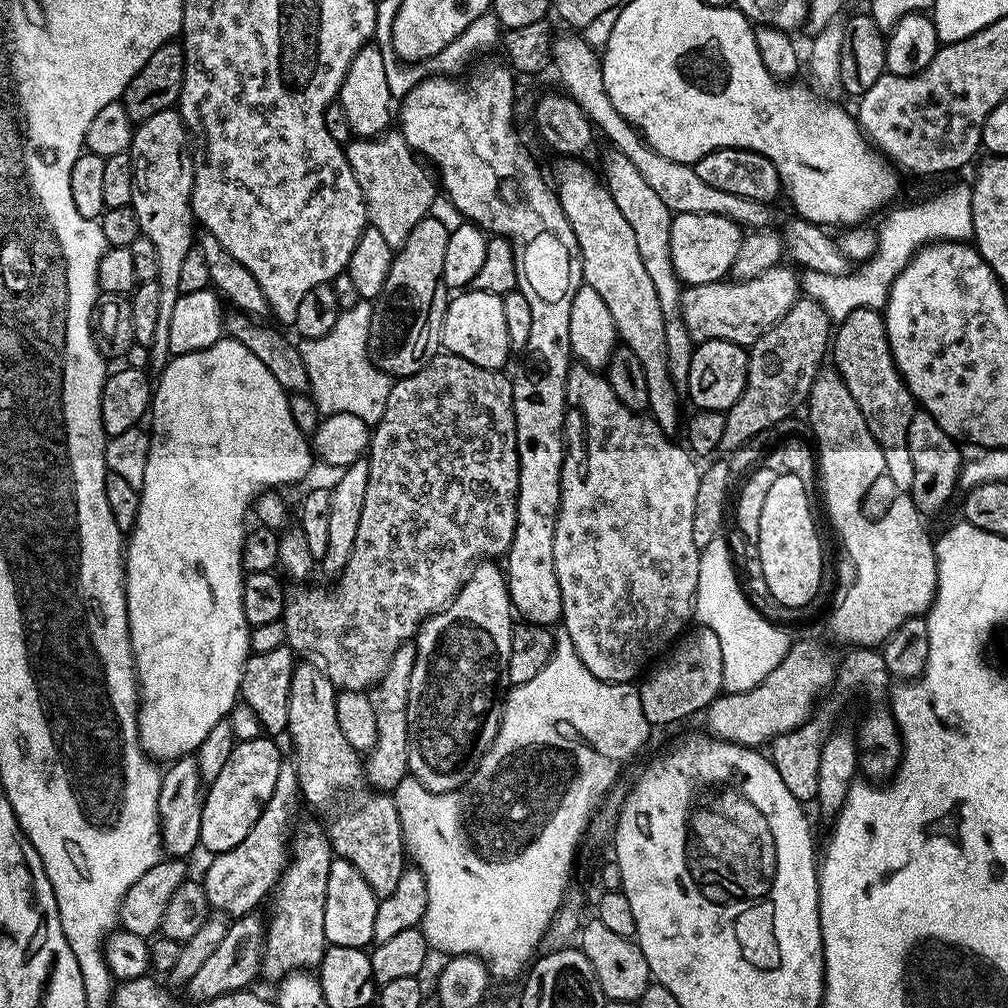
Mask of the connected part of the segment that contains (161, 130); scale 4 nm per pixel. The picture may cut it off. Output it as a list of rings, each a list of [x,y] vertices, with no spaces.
[[[167,108],[158,114],[150,114],[150,118],[139,121],[132,133],[132,147],[130,155],[134,166],[134,194],[132,195],[131,207],[140,223],[140,231],[150,242],[154,242],[154,250],[158,250],[158,274],[155,280],[158,282],[159,305],[158,326],[154,330],[154,338],[148,349],[148,358],[153,369],[159,370],[170,359],[170,317],[174,314],[174,302],[182,294],[178,286],[178,277],[182,271],[182,261],[186,254],[194,246],[194,232],[192,236],[192,183],[194,182],[194,152],[188,148],[190,133],[184,120],[176,108]]]

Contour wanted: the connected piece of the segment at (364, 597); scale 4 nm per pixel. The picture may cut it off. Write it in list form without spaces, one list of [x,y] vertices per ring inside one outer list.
[[[438,354],[428,365],[422,370],[418,370],[413,376],[401,376],[395,381],[390,390],[390,398],[386,398],[386,411],[382,413],[382,418],[371,429],[371,444],[368,445],[366,451],[366,459],[368,462],[368,481],[366,482],[366,502],[362,502],[362,518],[358,518],[358,535],[354,537],[354,550],[350,550],[350,562],[346,562],[344,573],[335,581],[336,592],[332,592],[329,596],[319,596],[316,592],[307,592],[304,586],[296,592],[296,597],[285,599],[284,629],[286,630],[286,644],[291,648],[293,653],[299,654],[301,657],[311,657],[319,668],[324,672],[326,678],[330,678],[330,682],[336,689],[345,692],[362,692],[367,693],[369,690],[376,687],[376,683],[388,673],[388,667],[392,661],[392,656],[399,648],[405,647],[420,631],[421,624],[433,616],[435,612],[441,612],[449,602],[452,601],[460,592],[460,587],[468,581],[468,573],[470,569],[481,562],[492,562],[497,558],[507,557],[508,547],[512,545],[514,538],[514,530],[516,529],[516,499],[518,498],[518,446],[516,445],[516,419],[514,418],[514,398],[512,397],[512,382],[511,379],[503,371],[494,368],[483,368],[474,362],[470,362],[461,356],[451,354]]]

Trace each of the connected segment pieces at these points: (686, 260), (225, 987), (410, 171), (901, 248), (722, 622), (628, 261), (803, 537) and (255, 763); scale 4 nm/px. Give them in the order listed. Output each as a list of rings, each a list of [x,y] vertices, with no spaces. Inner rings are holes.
[[[675,213],[670,226],[670,262],[674,262],[681,285],[724,280],[732,271],[732,263],[738,258],[741,239],[740,225],[730,218],[722,218],[718,214]]]
[[[256,914],[238,916],[228,924],[218,950],[214,950],[214,954],[210,954],[210,958],[206,958],[204,965],[198,969],[198,974],[194,974],[194,978],[188,980],[186,991],[193,996],[193,1001],[213,1000],[225,996],[228,992],[247,989],[255,982],[256,975],[258,977],[261,975],[266,924],[258,917],[259,915]]]
[[[399,132],[392,135],[394,148],[392,154],[397,161],[390,163],[388,170],[380,167],[384,162],[384,150],[380,146],[376,147],[375,155],[368,160],[370,171],[360,177],[359,186],[363,190],[369,225],[381,231],[382,238],[385,238],[387,244],[396,250],[408,240],[409,234],[421,218],[429,215],[433,209],[431,206],[436,198],[436,192],[438,196],[438,188],[434,182],[434,185],[432,184],[429,176],[416,162],[417,157],[404,136]]]
[[[956,184],[946,192],[932,197],[925,204],[908,204],[905,208],[895,208],[893,207],[887,213],[889,216],[881,224],[878,224],[876,234],[878,246],[876,247],[876,252],[870,259],[863,261],[857,267],[860,268],[857,272],[852,270],[843,276],[839,276],[838,274],[824,274],[818,270],[807,270],[803,273],[801,277],[803,295],[809,300],[818,302],[818,306],[822,306],[822,310],[826,310],[829,320],[833,322],[845,320],[847,316],[854,314],[854,310],[862,310],[863,308],[883,309],[888,302],[888,289],[896,281],[896,275],[908,265],[909,260],[911,260],[915,252],[923,248],[925,244],[931,244],[941,240],[958,240],[964,242],[971,237],[972,189],[967,185],[962,186]]]
[[[723,535],[716,536],[710,546],[700,549],[694,616],[701,625],[714,630],[721,643],[723,691],[744,692],[766,678],[777,658],[787,652],[790,636],[780,629],[783,627],[779,623],[763,616],[746,592],[744,596],[732,565],[732,552],[724,539]]]
[[[568,158],[563,161],[564,165],[556,172],[556,184],[554,180],[554,191],[560,197],[560,205],[568,219],[568,225],[574,230],[574,238],[578,238],[578,246],[582,254],[582,266],[584,267],[584,284],[589,288],[598,290],[598,295],[601,296],[602,302],[606,302],[610,314],[616,323],[616,330],[619,339],[622,341],[623,347],[634,350],[634,355],[637,356],[638,362],[642,362],[642,370],[646,373],[646,391],[650,394],[650,402],[647,409],[650,411],[651,419],[656,421],[656,425],[664,432],[669,434],[676,434],[676,431],[681,431],[682,416],[680,420],[680,400],[682,400],[681,393],[676,391],[672,375],[670,374],[670,366],[666,362],[666,330],[664,329],[664,315],[662,314],[662,306],[658,306],[658,294],[654,291],[654,282],[650,282],[650,277],[647,276],[646,270],[642,266],[642,257],[638,254],[638,246],[634,239],[634,230],[630,230],[630,222],[626,222],[626,218],[622,218],[622,210],[618,210],[618,206],[614,206],[614,198],[610,198],[608,189],[604,187],[603,183],[592,174],[591,170],[584,164],[579,164],[581,161],[576,158]]]
[[[782,474],[774,478],[774,486],[766,494],[766,503],[762,505],[762,522],[758,522],[758,538],[754,548],[760,555],[760,572],[764,575],[763,587],[782,606],[808,608],[811,600],[820,592],[820,583],[824,580],[824,548],[820,545],[820,536],[816,533],[816,520],[812,517],[812,504],[808,501],[809,485],[794,474]]]
[[[261,734],[253,740],[242,740],[230,754],[230,762],[222,766],[218,778],[207,785],[202,796],[202,830],[200,848],[208,854],[234,850],[258,822],[264,809],[273,803],[276,783],[280,780],[280,748],[275,739]]]

